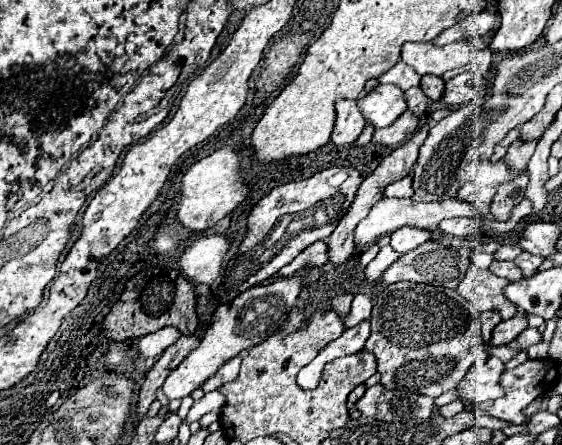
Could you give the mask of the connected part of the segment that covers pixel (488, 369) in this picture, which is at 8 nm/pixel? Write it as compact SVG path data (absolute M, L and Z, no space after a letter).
M491 356L485 364L481 366L471 366L465 374L465 378L459 382L459 400L471 400L473 404L485 402L485 400L495 400L503 396L503 388L499 384L499 376L505 370L505 364Z

